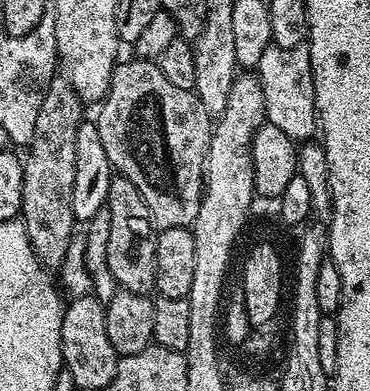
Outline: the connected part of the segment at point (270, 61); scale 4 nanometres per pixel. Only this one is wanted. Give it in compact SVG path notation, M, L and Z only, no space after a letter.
M270 44L262 53L258 76L264 96L264 115L267 124L278 127L295 143L308 141L318 133L314 75L310 67L310 51L307 44L298 47L278 47Z

